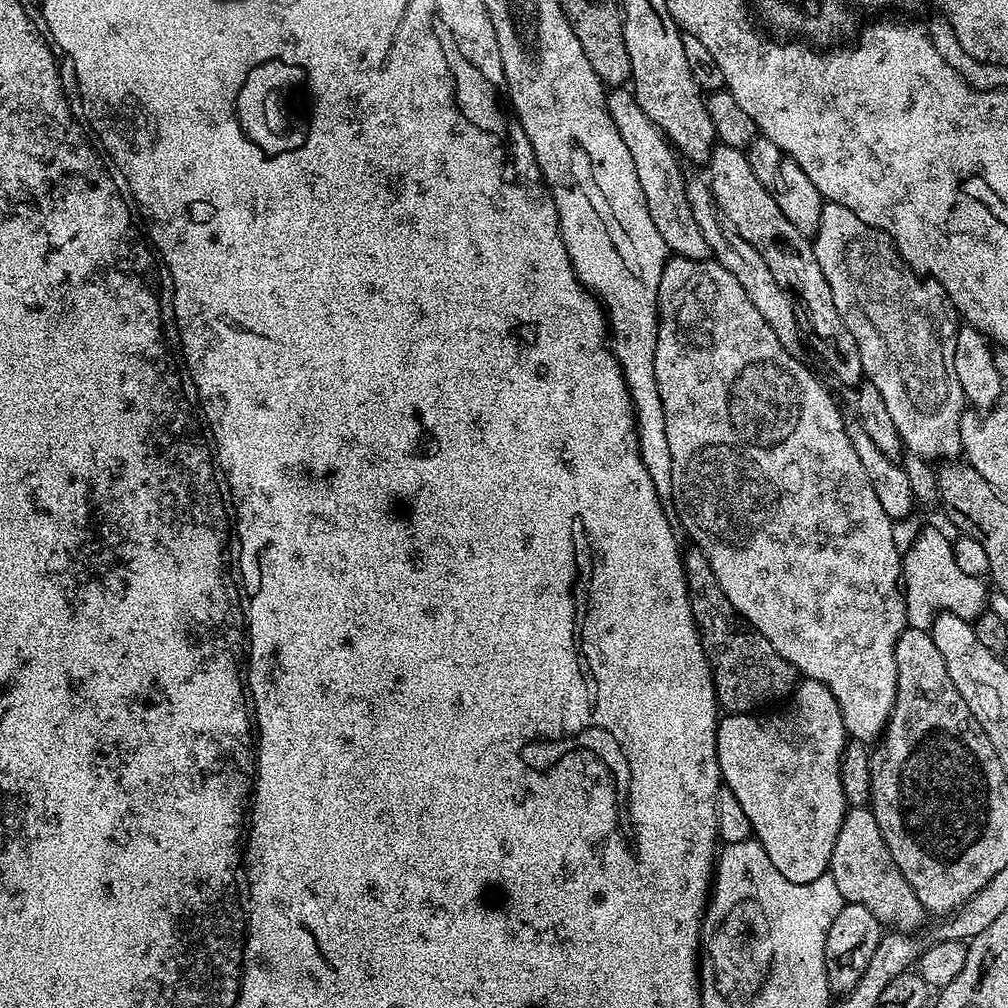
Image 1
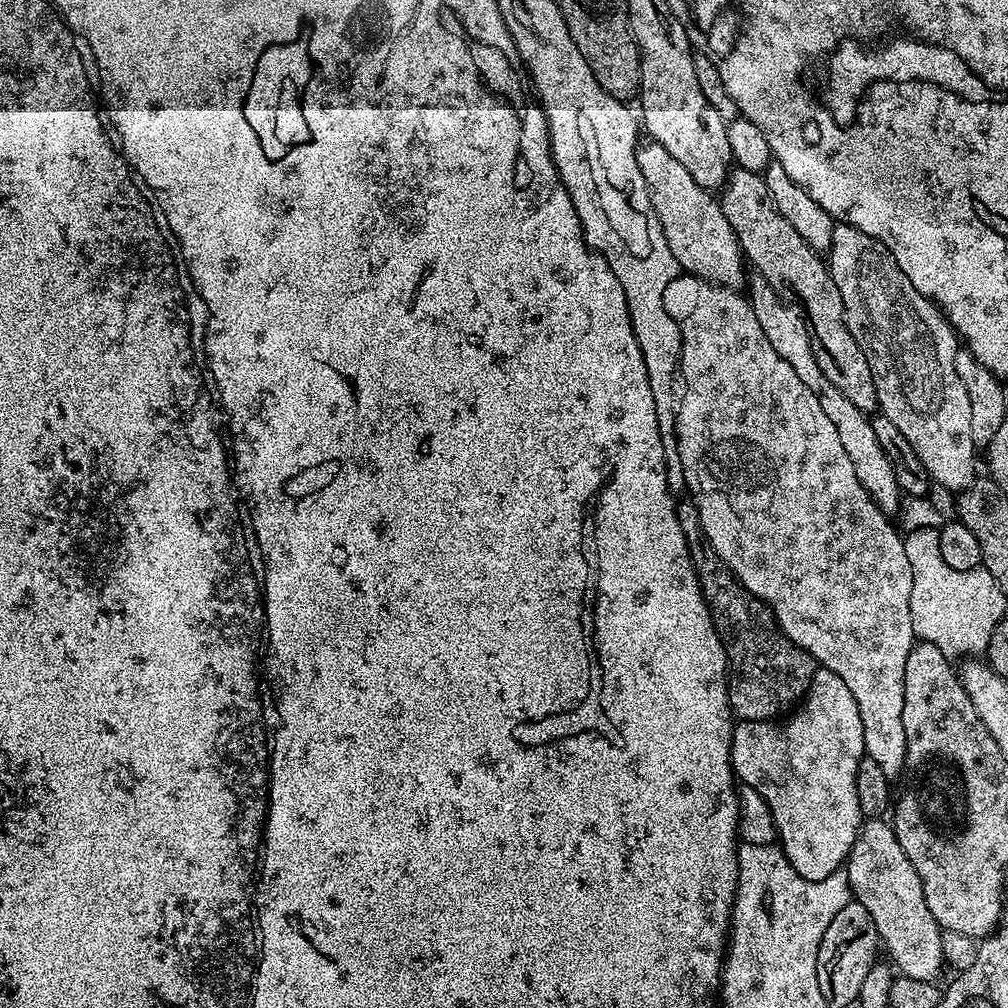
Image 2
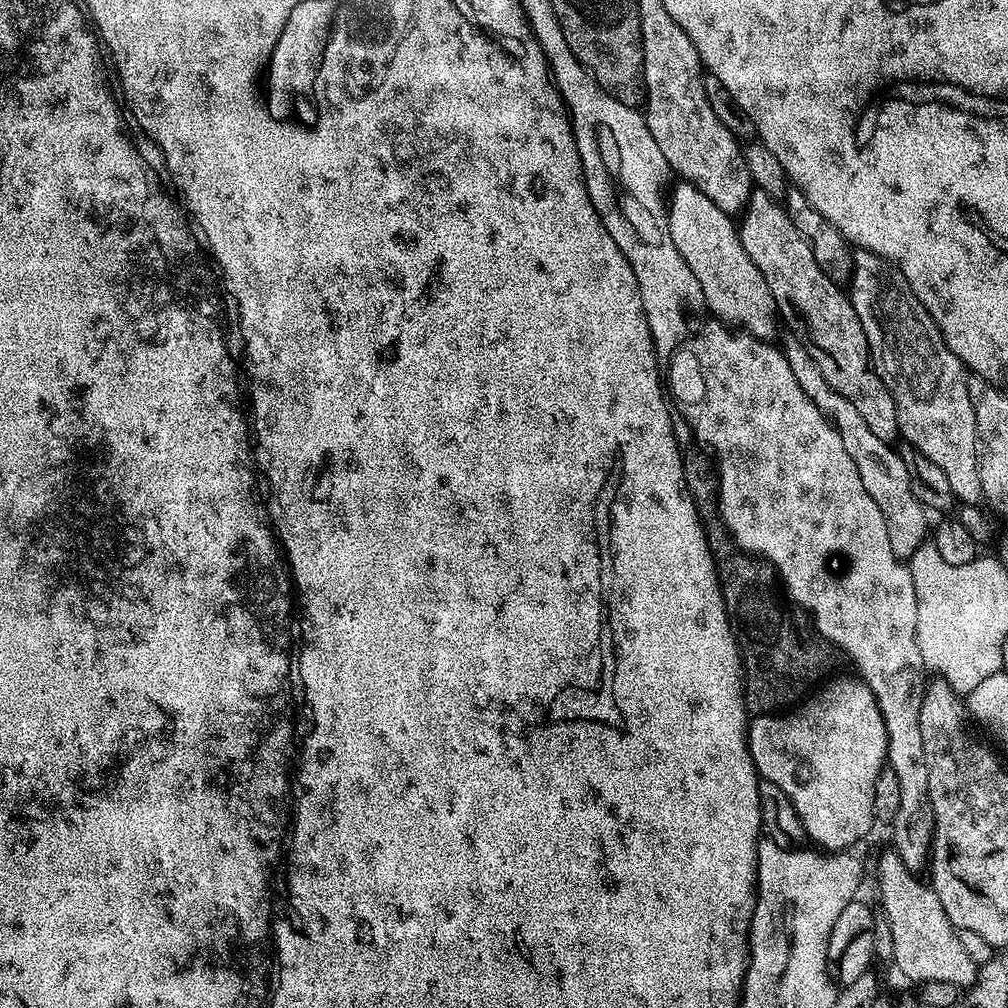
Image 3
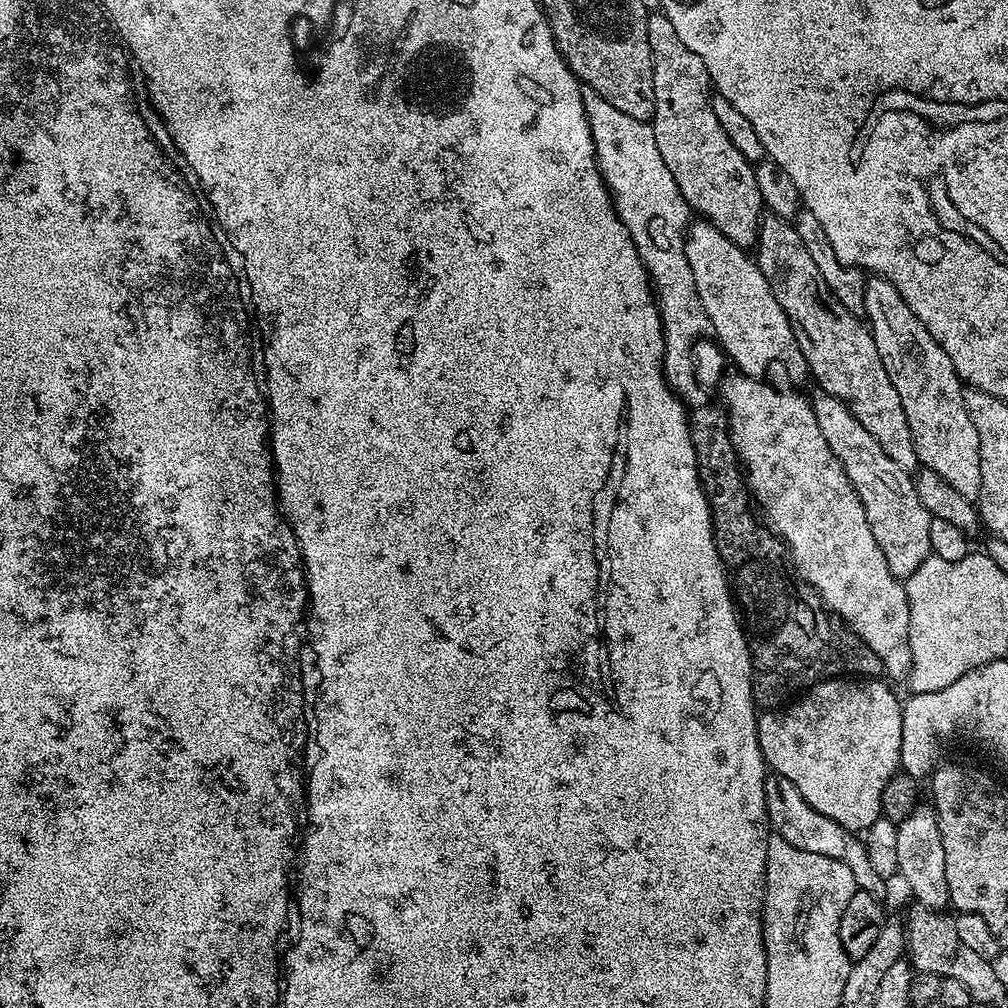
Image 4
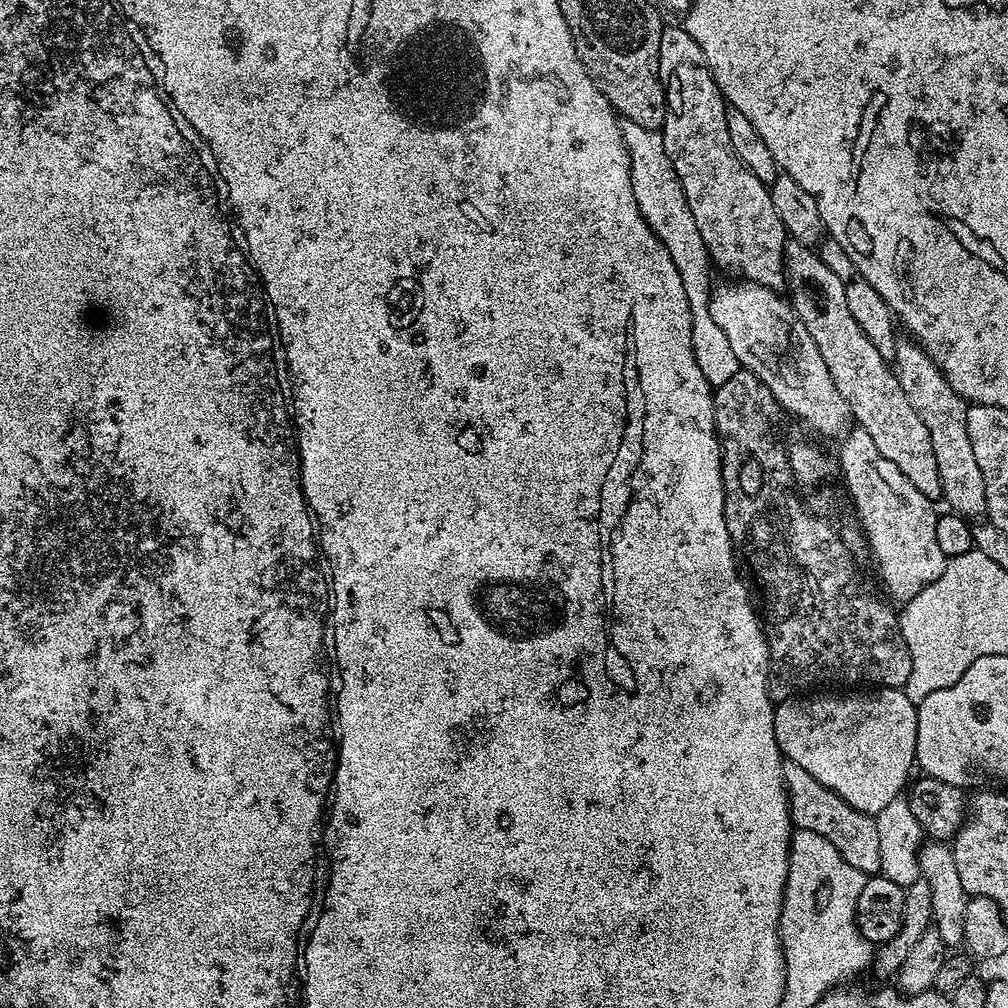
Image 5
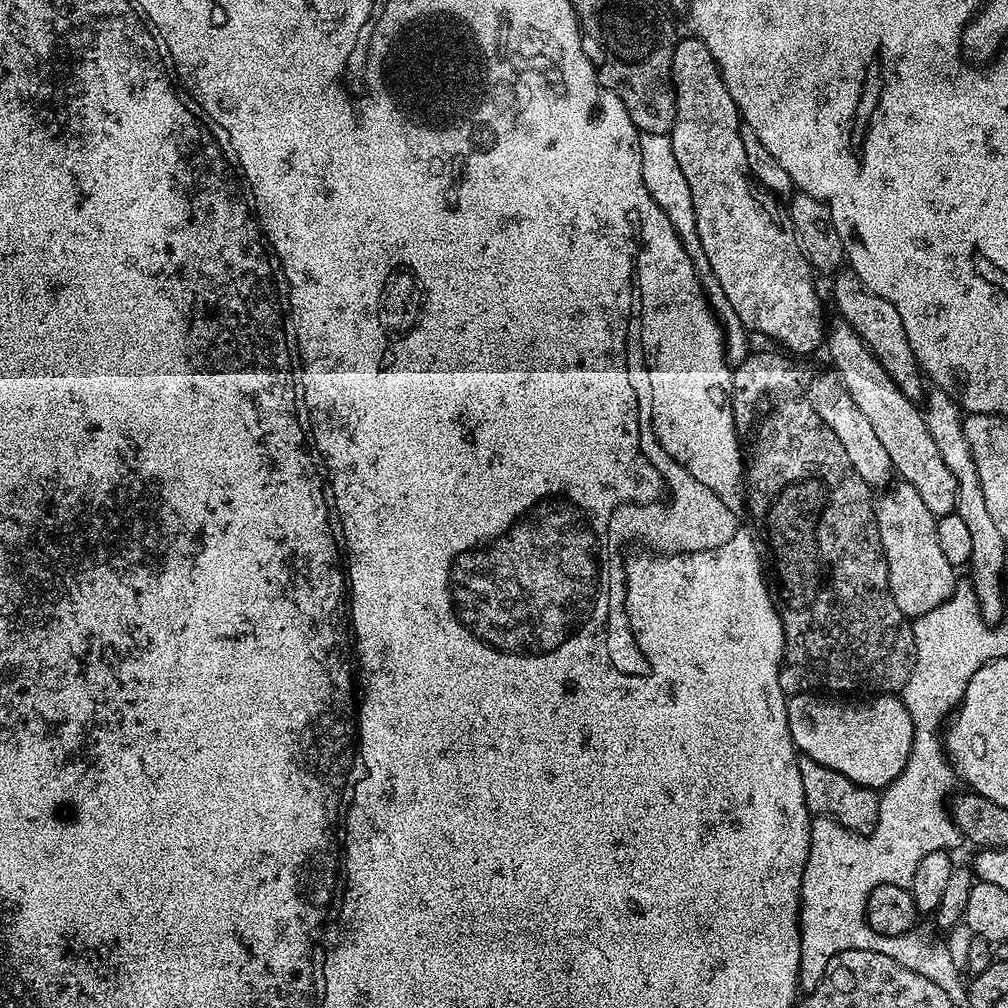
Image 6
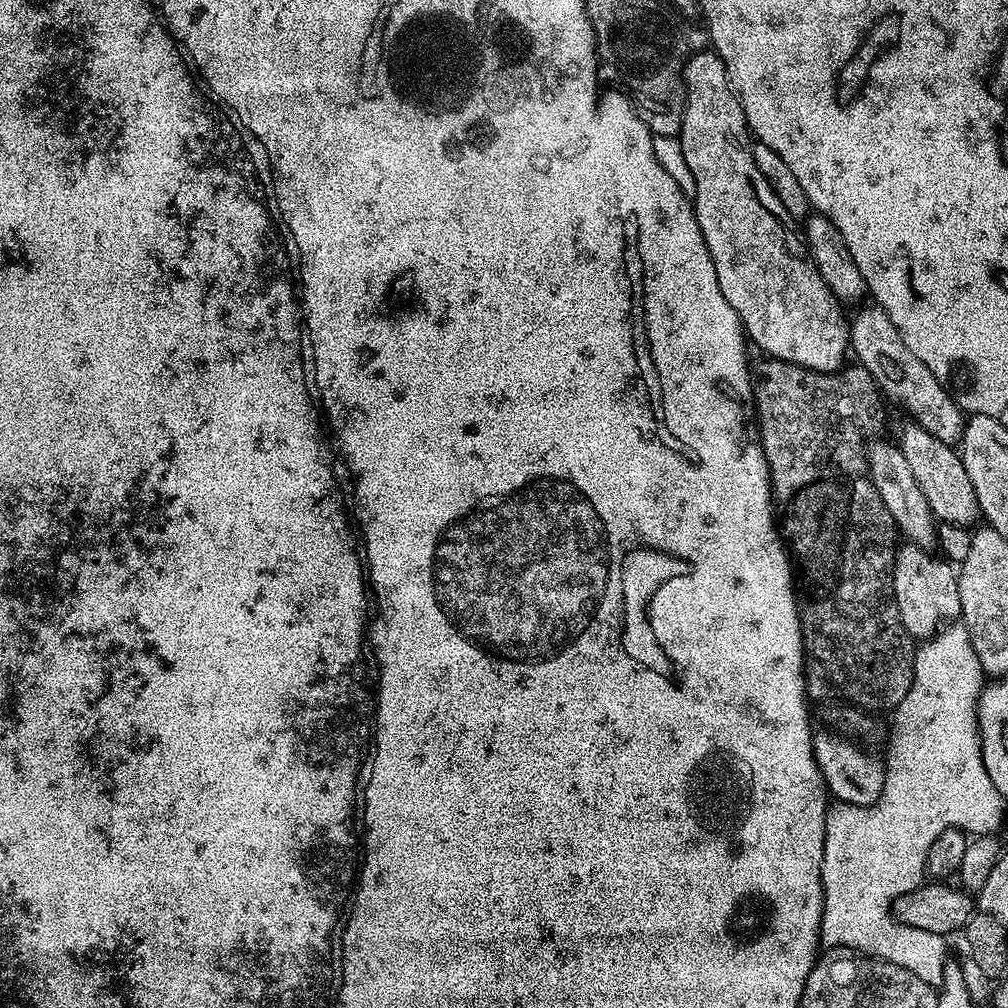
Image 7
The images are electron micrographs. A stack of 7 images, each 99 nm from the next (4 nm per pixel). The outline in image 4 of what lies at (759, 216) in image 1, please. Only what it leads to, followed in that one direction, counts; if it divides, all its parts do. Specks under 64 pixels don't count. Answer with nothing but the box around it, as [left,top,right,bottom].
[754,215,918,469]

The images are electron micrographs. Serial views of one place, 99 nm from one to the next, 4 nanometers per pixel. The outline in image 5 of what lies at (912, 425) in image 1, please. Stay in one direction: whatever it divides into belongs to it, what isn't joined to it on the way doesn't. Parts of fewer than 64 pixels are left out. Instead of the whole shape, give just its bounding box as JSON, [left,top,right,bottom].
[894,338,988,518]

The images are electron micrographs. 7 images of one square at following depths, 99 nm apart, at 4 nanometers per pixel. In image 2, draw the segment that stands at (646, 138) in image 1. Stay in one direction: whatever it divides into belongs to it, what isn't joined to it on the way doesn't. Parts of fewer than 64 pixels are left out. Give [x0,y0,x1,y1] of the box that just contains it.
[636,143,746,289]

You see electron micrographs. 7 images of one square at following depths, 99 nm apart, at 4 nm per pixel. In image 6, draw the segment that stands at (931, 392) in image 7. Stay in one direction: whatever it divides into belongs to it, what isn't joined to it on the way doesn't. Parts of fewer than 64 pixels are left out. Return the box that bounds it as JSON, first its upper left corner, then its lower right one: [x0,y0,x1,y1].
[832,266,926,402]

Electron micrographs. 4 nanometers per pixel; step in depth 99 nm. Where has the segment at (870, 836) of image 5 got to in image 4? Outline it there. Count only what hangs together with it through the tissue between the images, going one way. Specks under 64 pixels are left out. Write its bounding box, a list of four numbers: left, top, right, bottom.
[764,774,884,898]

